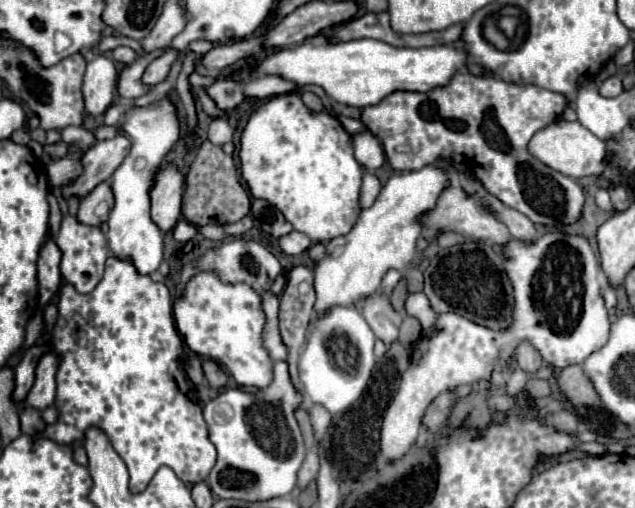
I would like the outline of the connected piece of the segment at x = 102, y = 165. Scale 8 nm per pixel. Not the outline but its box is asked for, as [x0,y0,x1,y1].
[62,135,130,197]

